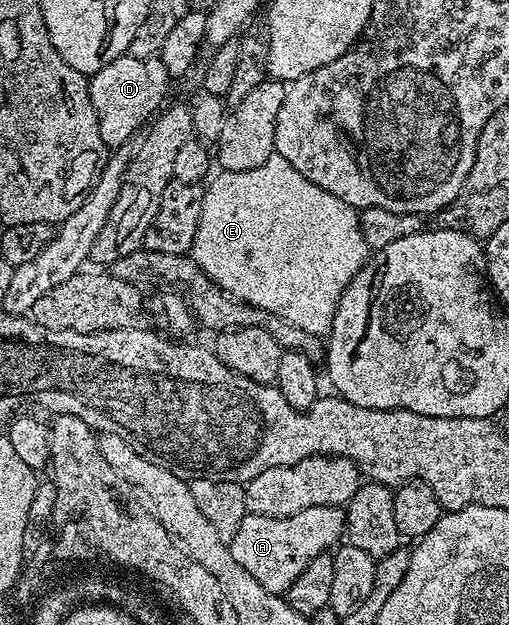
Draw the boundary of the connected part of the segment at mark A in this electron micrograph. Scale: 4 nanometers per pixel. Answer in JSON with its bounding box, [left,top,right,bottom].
[229,505,346,596]

